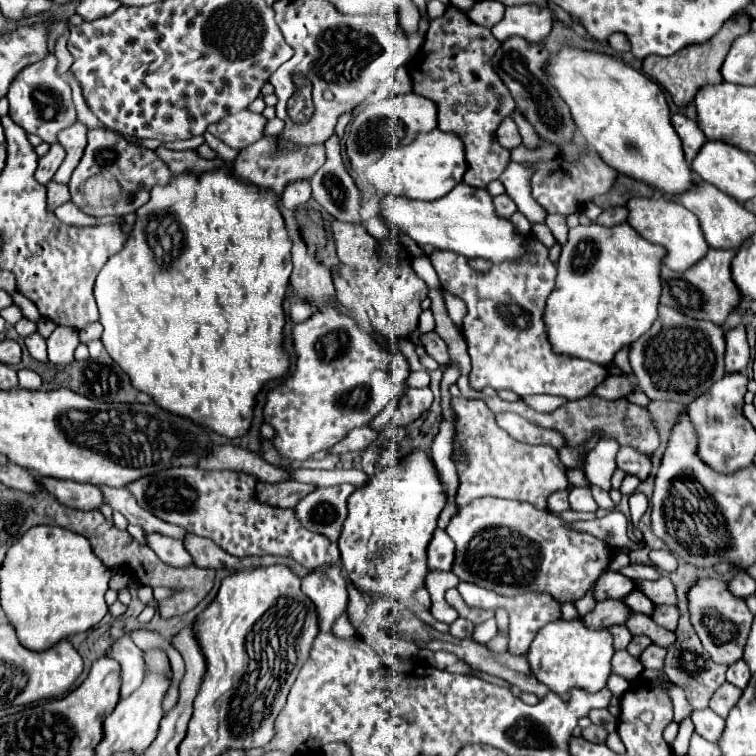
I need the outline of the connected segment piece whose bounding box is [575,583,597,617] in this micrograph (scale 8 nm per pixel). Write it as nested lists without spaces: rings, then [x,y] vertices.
[[[595,583],[592,585],[590,590],[586,592],[586,594],[575,602],[576,608],[578,610],[578,614],[580,617],[585,616],[588,612],[592,611],[594,606],[596,605],[596,601],[592,596],[592,590],[594,590]]]

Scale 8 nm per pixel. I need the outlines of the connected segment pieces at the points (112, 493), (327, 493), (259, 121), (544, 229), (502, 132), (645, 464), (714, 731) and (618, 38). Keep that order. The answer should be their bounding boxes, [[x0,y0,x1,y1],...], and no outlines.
[[98,486,186,540],[294,484,356,542],[208,110,266,150],[532,224,554,248],[498,116,520,150],[616,446,652,482],[692,708,724,742],[608,34,630,52]]

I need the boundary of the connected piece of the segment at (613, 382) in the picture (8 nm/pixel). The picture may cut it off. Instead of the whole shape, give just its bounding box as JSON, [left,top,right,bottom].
[593,375,636,400]

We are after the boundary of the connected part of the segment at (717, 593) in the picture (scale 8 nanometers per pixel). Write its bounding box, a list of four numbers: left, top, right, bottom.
[688,580,752,666]

